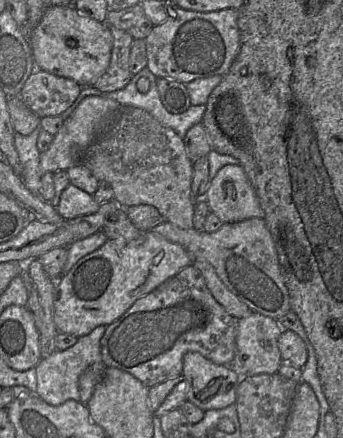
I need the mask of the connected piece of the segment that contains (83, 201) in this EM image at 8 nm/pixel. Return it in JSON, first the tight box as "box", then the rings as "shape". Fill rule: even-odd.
{"box":[56,183,99,219],"shape":[[[69,183],[61,193],[56,210],[63,219],[73,219],[95,213],[99,206],[93,195]]]}

